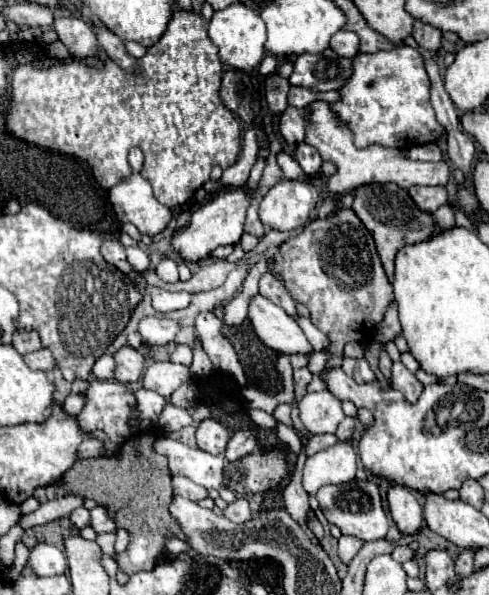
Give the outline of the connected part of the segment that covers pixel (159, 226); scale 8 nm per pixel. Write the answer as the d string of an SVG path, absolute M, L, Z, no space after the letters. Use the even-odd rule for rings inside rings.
M137 147L132 148L128 155L128 161L132 167L132 174L130 174L128 178L120 180L116 186L112 186L112 188L108 190L110 202L112 202L114 212L116 212L116 216L118 216L120 222L130 222L130 224L134 224L142 234L156 236L158 232L162 232L162 230L168 226L168 222L170 222L170 218L172 218L172 212L170 212L170 208L166 208L164 204L160 204L160 202L154 198L152 188L150 188L150 182L140 176L140 170L144 162L142 151Z

